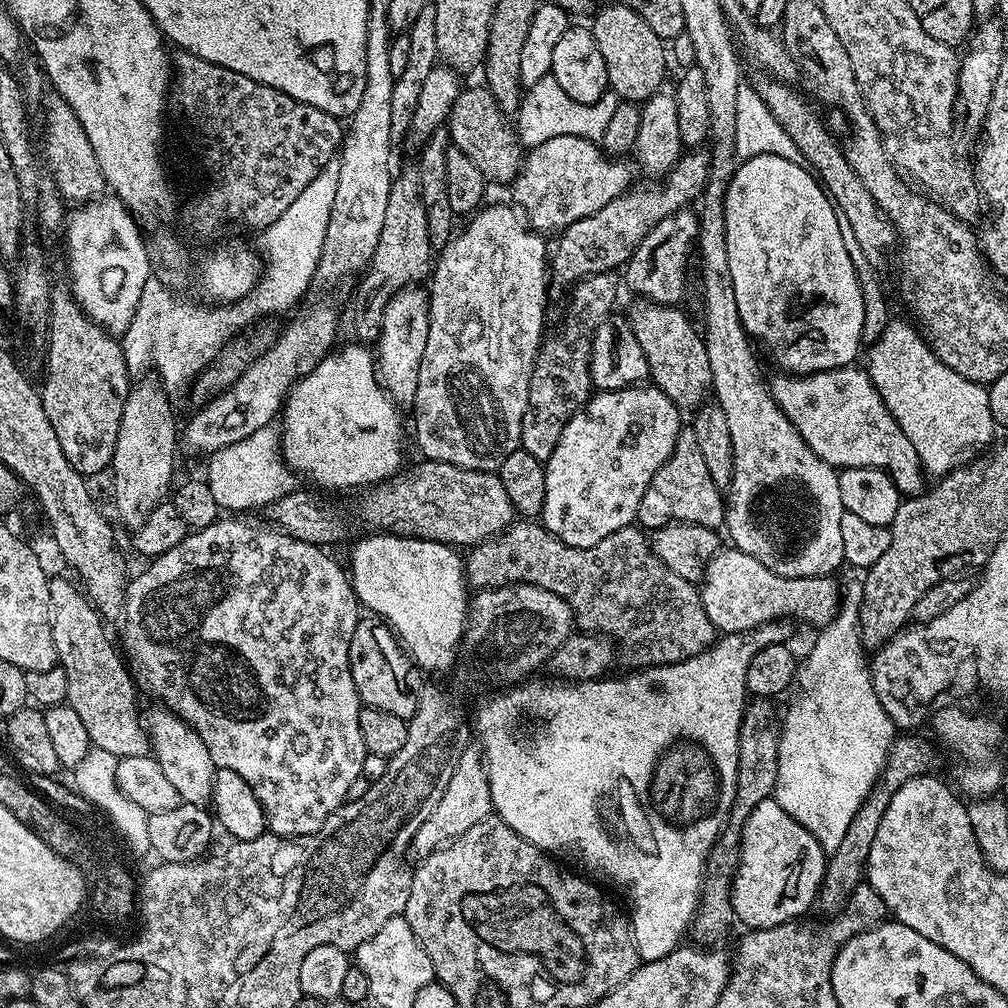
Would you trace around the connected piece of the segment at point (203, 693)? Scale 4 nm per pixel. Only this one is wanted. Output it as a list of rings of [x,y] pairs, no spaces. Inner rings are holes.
[[[221,518],[215,524],[206,526],[205,528],[197,528],[189,531],[188,536],[182,542],[178,542],[178,546],[174,546],[174,550],[166,550],[166,554],[155,557],[151,561],[152,564],[145,572],[140,572],[137,576],[133,575],[128,581],[128,589],[124,595],[124,610],[122,613],[122,625],[124,624],[124,646],[122,645],[123,655],[126,657],[127,663],[130,665],[131,671],[134,673],[135,683],[142,686],[145,684],[154,695],[157,696],[159,703],[168,711],[176,716],[181,716],[194,731],[198,734],[198,738],[202,738],[202,742],[206,742],[206,750],[210,750],[210,758],[214,758],[217,768],[225,768],[226,770],[234,770],[234,774],[239,774],[242,778],[246,778],[246,782],[254,790],[254,794],[258,798],[258,802],[264,811],[264,823],[267,831],[274,836],[282,836],[291,838],[294,836],[312,836],[322,826],[322,822],[326,822],[326,818],[330,818],[330,814],[334,814],[334,810],[338,810],[340,805],[349,799],[352,787],[355,786],[356,780],[361,779],[360,771],[362,770],[362,762],[366,755],[364,743],[362,742],[362,730],[358,730],[358,714],[362,707],[360,695],[354,686],[354,678],[350,674],[350,638],[354,634],[356,624],[362,619],[362,605],[356,598],[356,592],[352,589],[352,582],[347,571],[340,569],[340,564],[336,560],[331,560],[327,556],[325,549],[319,544],[311,544],[310,542],[302,542],[293,536],[287,536],[285,532],[280,531],[275,526],[267,526],[268,528],[259,528],[256,524],[247,524],[244,518]]]

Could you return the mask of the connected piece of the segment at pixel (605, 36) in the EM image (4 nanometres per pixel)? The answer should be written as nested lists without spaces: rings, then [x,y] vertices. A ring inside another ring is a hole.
[[[616,2],[598,12],[591,17],[593,20],[592,24],[590,23],[590,31],[606,62],[609,89],[624,102],[649,100],[652,93],[659,92],[661,86],[666,83],[665,45],[657,41],[654,30],[648,28],[647,22],[640,19],[640,16],[634,10],[628,9],[623,2]]]

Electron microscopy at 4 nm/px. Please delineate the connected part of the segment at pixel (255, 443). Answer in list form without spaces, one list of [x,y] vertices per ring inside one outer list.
[[[273,425],[256,430],[250,437],[244,438],[233,446],[211,453],[206,479],[214,493],[214,502],[222,510],[232,514],[244,514],[247,508],[260,508],[272,503],[280,496],[293,491],[293,473],[284,463],[282,453],[282,436]]]

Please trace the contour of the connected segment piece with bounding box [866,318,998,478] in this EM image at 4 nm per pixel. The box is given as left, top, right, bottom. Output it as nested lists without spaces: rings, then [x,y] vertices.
[[[889,319],[886,330],[867,349],[866,371],[882,402],[902,426],[902,434],[916,444],[925,473],[939,478],[957,467],[971,448],[990,443],[998,427],[990,412],[988,388],[950,370],[935,356],[923,335],[909,324]]]

